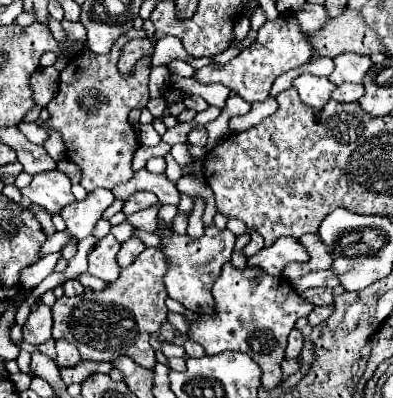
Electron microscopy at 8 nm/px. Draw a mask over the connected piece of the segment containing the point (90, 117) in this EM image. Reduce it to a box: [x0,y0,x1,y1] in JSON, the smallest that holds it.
[18,29,152,191]

